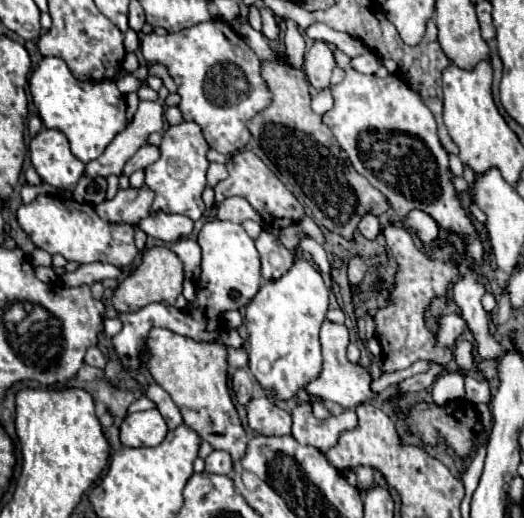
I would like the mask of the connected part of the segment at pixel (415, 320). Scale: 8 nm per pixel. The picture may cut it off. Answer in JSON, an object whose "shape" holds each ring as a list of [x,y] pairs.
{"shape":[[[388,225],[384,227],[386,245],[392,249],[396,261],[398,261],[398,273],[396,273],[396,285],[392,289],[390,305],[382,307],[376,315],[376,337],[382,345],[384,355],[384,369],[402,369],[406,365],[412,365],[414,361],[434,357],[448,357],[452,361],[450,349],[436,347],[436,337],[430,333],[430,329],[424,323],[424,309],[434,297],[440,297],[446,293],[448,283],[452,283],[458,277],[458,271],[454,269],[454,263],[450,263],[450,253],[454,251],[450,245],[434,249],[434,259],[426,257],[420,249],[416,249],[416,243],[412,235],[404,227]]]}

